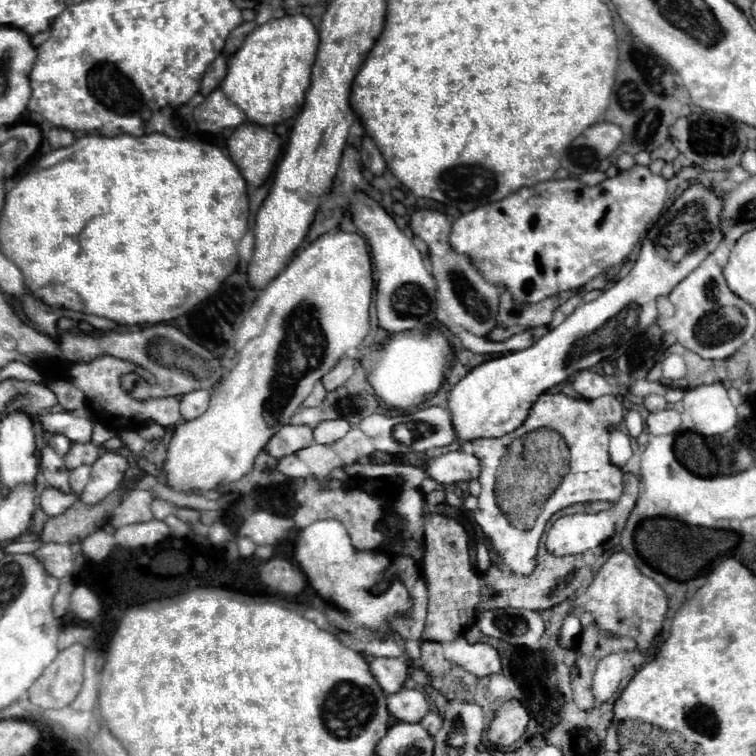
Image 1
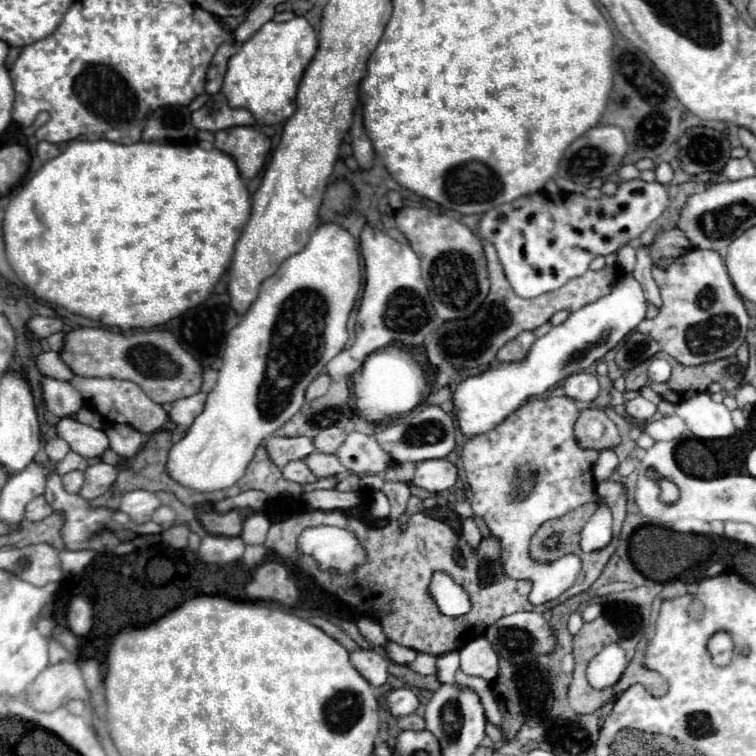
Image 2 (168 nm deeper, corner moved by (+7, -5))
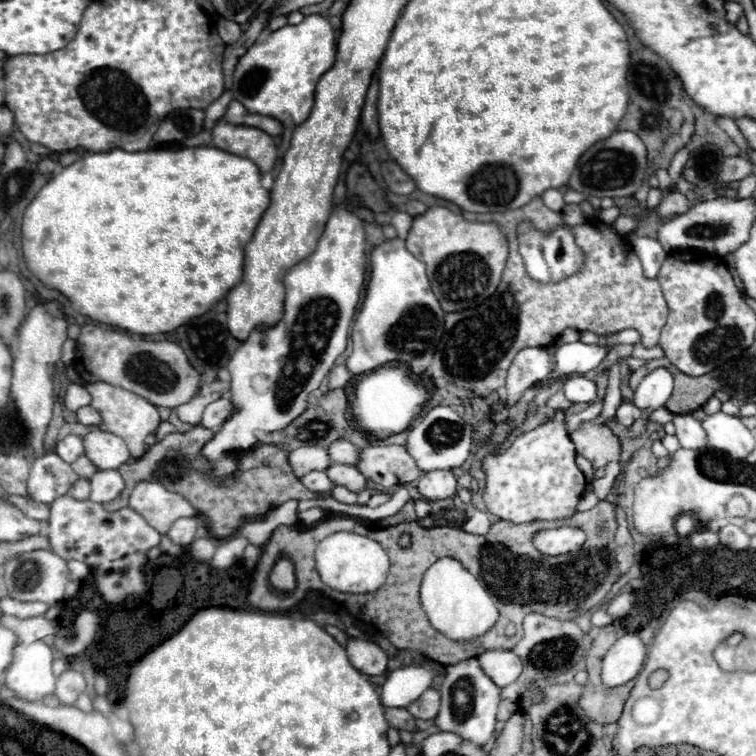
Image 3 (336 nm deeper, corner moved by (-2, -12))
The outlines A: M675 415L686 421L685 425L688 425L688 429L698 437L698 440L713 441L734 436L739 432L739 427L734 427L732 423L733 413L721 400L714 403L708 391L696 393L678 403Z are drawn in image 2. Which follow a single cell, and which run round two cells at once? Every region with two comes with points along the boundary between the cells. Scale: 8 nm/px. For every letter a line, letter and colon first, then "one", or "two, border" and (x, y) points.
A: one

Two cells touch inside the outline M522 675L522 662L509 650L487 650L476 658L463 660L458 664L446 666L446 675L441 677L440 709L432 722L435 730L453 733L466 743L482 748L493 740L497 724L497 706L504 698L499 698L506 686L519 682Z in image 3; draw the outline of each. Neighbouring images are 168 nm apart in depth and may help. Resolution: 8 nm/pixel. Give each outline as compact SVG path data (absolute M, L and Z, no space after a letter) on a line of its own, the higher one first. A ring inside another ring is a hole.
M487 650L476 657L481 671L493 680L498 688L507 689L506 686L519 682L522 675L522 662L509 650Z
M476 658L463 660L458 664L446 666L446 675L441 677L440 709L432 722L435 730L453 733L459 738L466 740L466 743L474 744L474 747L482 748L493 740L495 724L497 724L497 706L504 698L499 698L502 688L493 683L485 672L481 671Z

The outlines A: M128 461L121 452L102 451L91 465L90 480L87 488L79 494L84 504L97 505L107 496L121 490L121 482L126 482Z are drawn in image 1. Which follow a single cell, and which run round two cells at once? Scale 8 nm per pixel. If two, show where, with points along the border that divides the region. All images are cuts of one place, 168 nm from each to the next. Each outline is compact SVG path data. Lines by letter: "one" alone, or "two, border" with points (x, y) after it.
A: one

